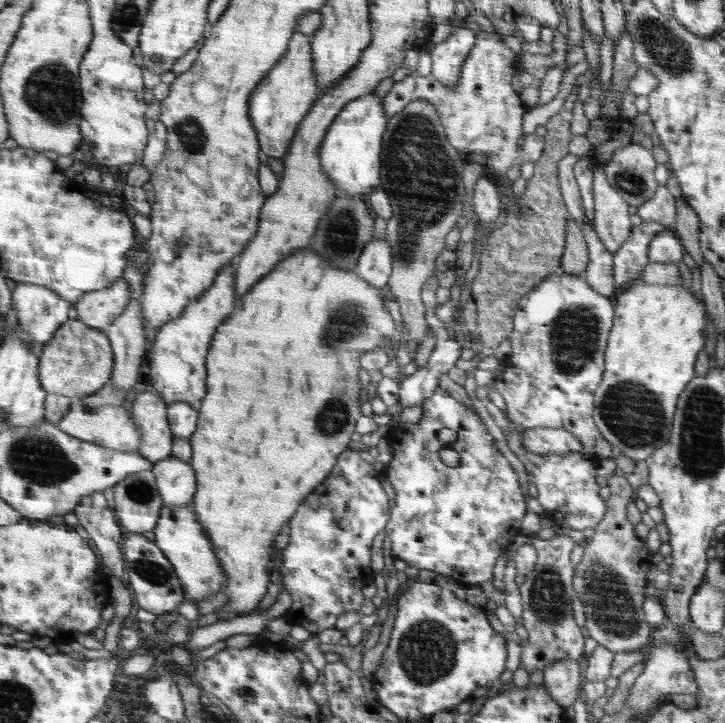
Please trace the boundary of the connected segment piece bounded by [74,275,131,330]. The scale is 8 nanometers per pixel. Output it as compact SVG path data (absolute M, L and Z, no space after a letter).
M125 275L112 287L83 296L74 306L79 318L92 328L107 330L131 303L131 288Z

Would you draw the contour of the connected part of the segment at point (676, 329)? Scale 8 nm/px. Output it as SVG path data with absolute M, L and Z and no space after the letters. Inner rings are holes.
M683 279L679 280L678 284L646 284L643 280L634 281L628 288L624 289L617 298L616 317L613 319L613 328L609 332L609 348L606 348L606 364L604 364L604 376L600 386L596 388L594 394L594 422L616 454L623 454L632 458L633 460L646 460L663 444L669 442L671 428L673 424L673 417L676 411L678 398L680 394L688 387L689 383L695 378L694 368L698 353L704 349L704 327L706 326L706 308L704 301L699 301L694 297L693 293L689 290L686 291L682 287Z

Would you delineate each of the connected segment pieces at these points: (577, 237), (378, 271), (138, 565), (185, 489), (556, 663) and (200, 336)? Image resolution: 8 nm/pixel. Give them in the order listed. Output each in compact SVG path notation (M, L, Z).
M572 215L568 216L567 232L567 243L560 268L566 274L580 275L586 270L589 261L589 250L583 232Z
M374 234L374 238L368 242L358 257L355 269L368 284L384 288L393 271L392 249L386 238L380 239Z
M129 533L126 541L126 568L130 570L130 586L134 590L139 607L155 615L176 610L185 600L184 585L177 576L172 561L161 551L155 542L149 541L140 533Z
M173 454L168 459L153 465L157 488L164 507L186 507L196 495L196 473L193 465Z
M556 534L549 540L533 536L530 544L537 552L535 567L525 575L525 581L518 586L523 604L523 625L528 631L528 642L521 652L522 666L527 673L543 670L543 683L549 695L562 707L574 704L582 695L583 665L578 661L584 652L584 636L572 618L573 579L575 570L568 556L574 542L567 535Z
M234 264L222 268L208 291L196 303L184 308L177 319L160 328L160 332L149 342L147 356L150 359L150 382L158 396L166 404L194 404L206 396L206 354L213 334L220 322L224 322L234 310Z

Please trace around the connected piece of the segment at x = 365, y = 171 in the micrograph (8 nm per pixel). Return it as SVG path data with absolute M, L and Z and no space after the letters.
M376 91L353 100L340 112L321 144L322 168L338 190L338 195L364 196L380 186L381 140L387 127L383 99Z

